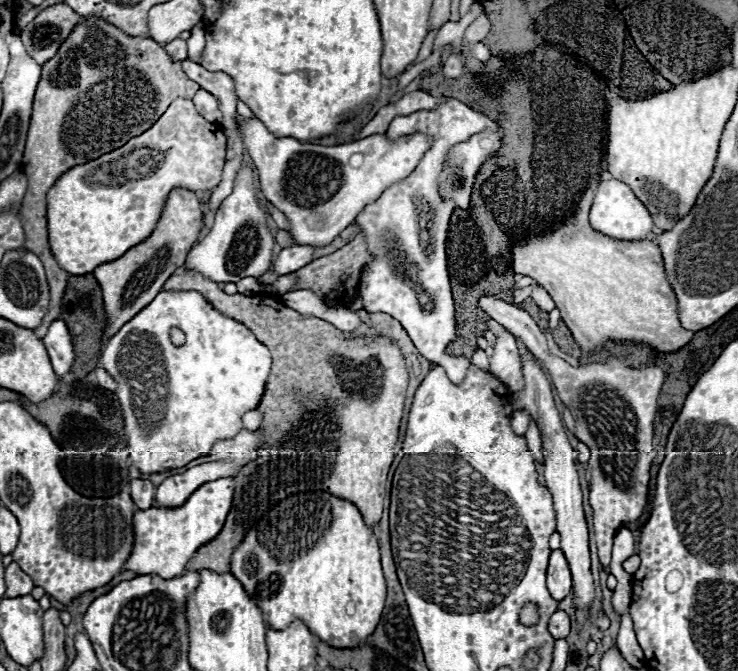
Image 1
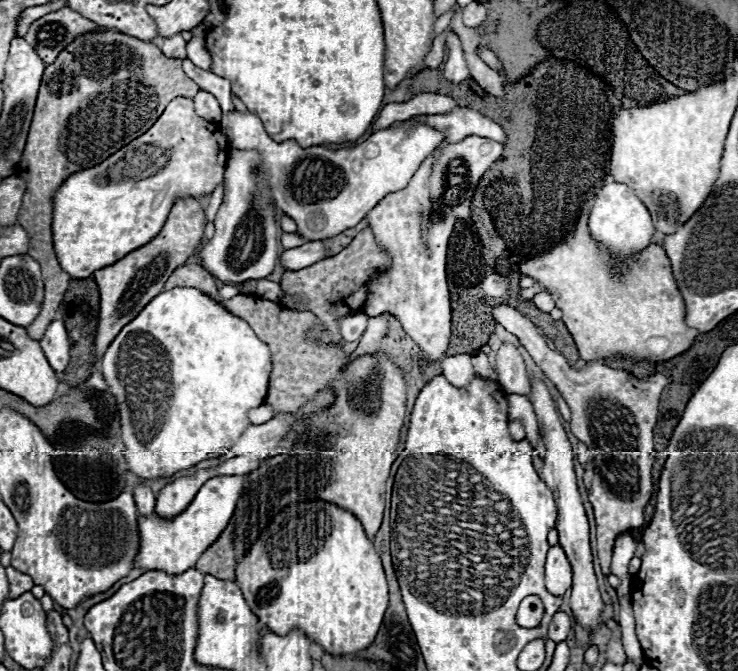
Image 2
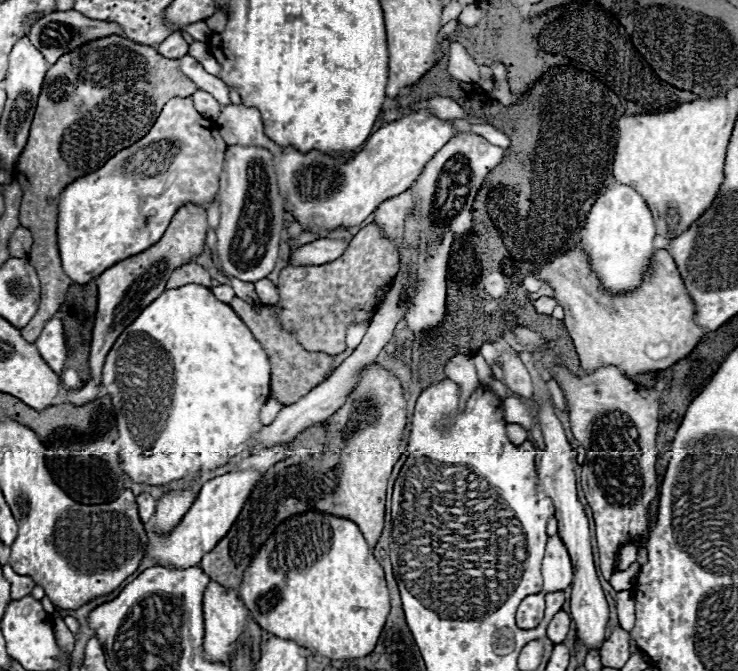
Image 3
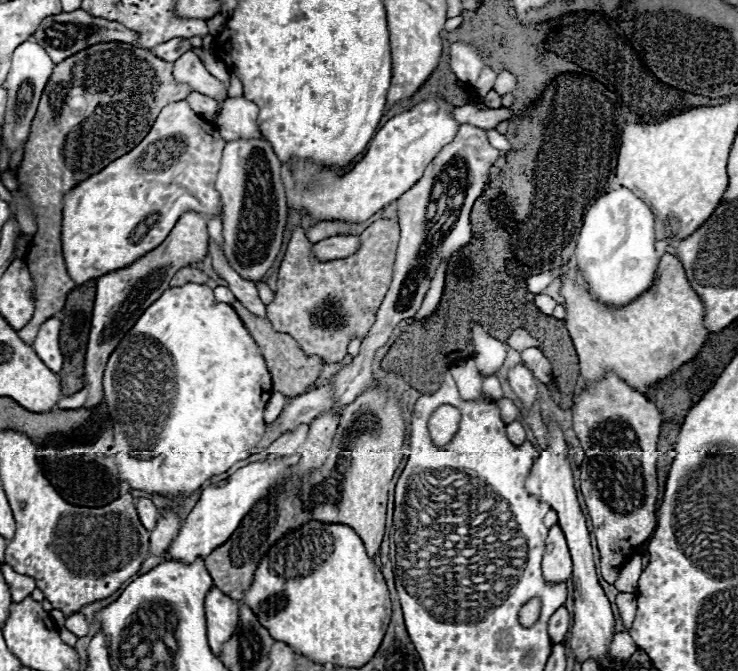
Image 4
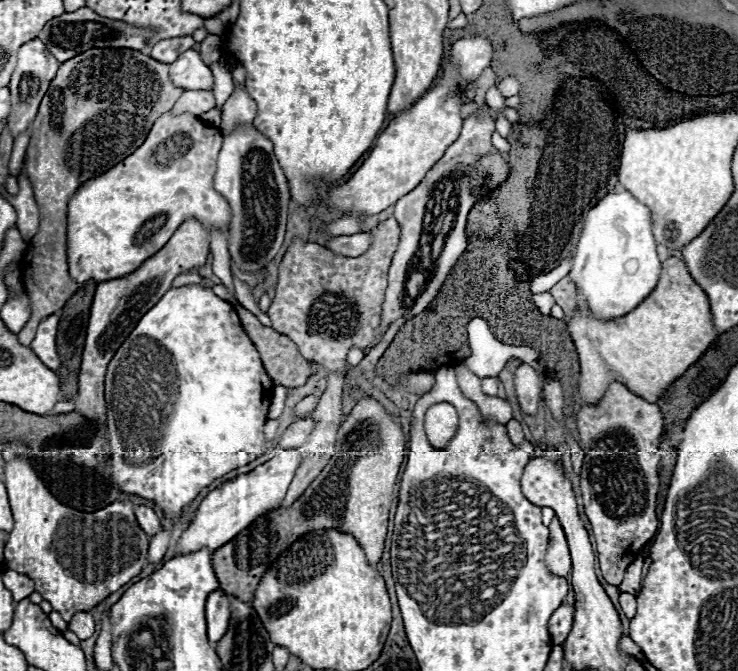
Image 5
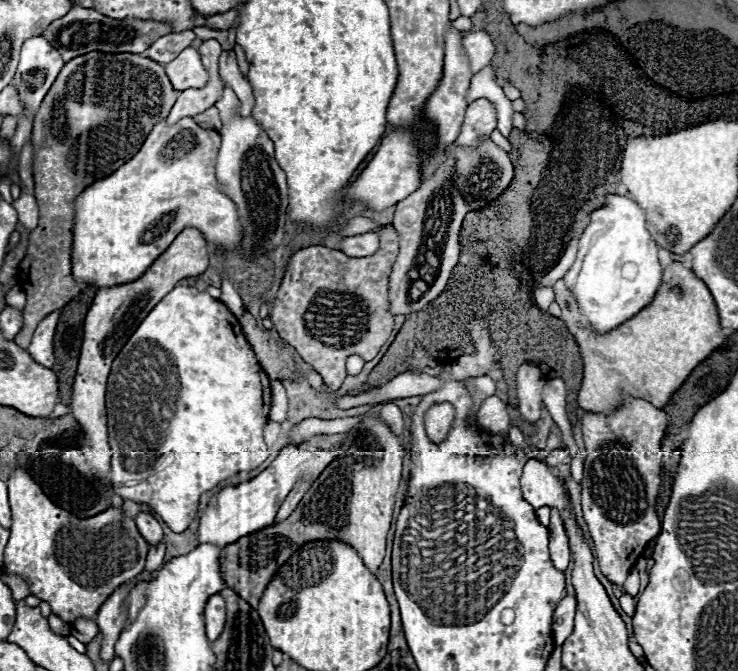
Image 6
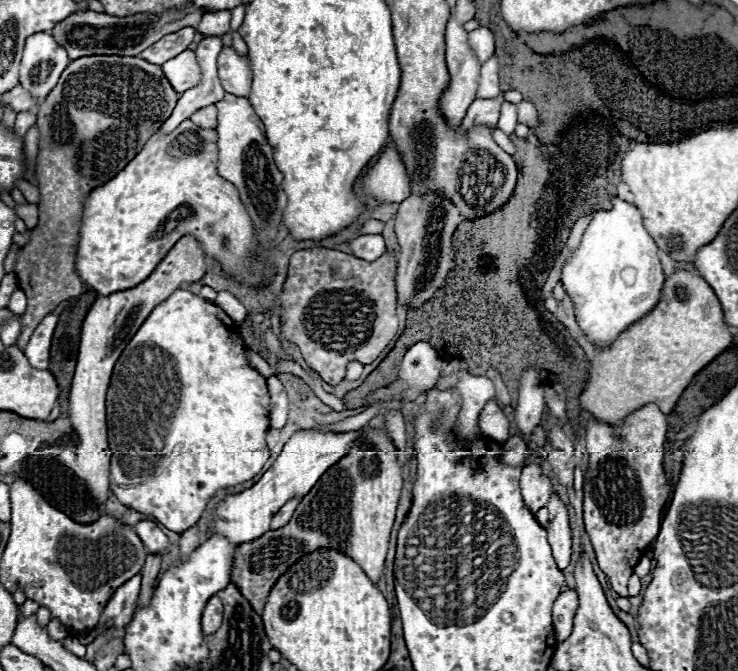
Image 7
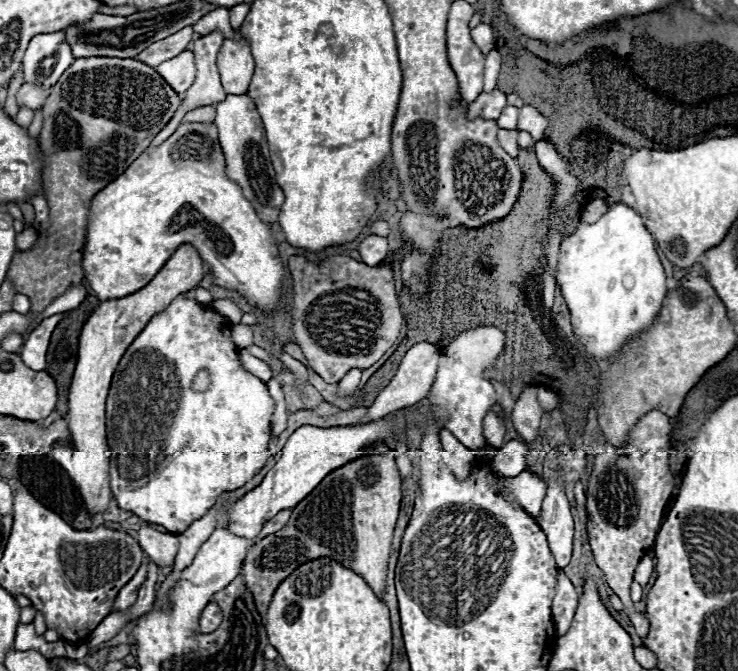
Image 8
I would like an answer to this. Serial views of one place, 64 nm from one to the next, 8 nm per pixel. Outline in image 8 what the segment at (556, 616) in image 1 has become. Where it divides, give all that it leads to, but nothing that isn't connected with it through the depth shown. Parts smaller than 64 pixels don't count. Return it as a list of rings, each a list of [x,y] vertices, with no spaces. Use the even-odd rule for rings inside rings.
[[[560,570],[558,584],[556,584],[556,596],[552,602],[552,620],[554,620],[558,636],[564,636],[568,632],[576,608],[578,608],[578,592],[572,586],[572,582],[564,576],[564,572]]]

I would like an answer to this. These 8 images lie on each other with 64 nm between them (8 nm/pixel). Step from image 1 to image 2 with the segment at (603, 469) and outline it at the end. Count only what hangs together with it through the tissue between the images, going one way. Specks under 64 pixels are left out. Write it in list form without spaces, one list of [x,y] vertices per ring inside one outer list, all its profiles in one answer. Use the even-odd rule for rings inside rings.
[[[498,304],[492,308],[492,316],[508,332],[512,332],[520,344],[530,352],[534,362],[554,382],[562,398],[572,410],[570,430],[586,444],[592,454],[592,480],[588,484],[588,500],[594,506],[598,558],[602,572],[610,574],[610,558],[614,540],[644,522],[644,506],[652,496],[652,464],[654,464],[654,426],[658,420],[658,402],[662,388],[668,380],[654,372],[646,378],[638,378],[626,370],[602,366],[600,362],[588,362],[580,370],[568,366],[566,358],[546,346],[538,328],[516,308]]]

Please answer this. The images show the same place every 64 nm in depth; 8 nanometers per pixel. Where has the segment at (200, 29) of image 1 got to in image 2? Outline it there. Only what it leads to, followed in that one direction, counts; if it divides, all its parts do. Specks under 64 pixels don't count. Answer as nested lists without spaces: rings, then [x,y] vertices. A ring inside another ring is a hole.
[[[192,36],[192,40],[188,42],[188,58],[196,64],[196,66],[200,66],[200,68],[204,68],[204,70],[210,70],[210,56],[208,56],[208,52],[206,52],[206,46],[204,46],[204,38],[200,38],[200,36]]]

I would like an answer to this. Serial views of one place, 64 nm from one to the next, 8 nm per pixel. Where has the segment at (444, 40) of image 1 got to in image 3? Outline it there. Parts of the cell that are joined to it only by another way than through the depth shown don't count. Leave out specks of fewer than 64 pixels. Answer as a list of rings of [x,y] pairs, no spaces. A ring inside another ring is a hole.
[[[450,42],[448,54],[448,74],[460,82],[476,82],[478,80],[478,64],[466,52],[460,42]]]

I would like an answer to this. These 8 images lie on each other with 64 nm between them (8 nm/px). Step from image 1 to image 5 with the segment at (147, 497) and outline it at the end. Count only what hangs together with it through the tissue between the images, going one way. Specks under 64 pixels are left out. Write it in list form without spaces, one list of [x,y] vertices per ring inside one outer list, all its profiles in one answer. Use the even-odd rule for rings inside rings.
[[[138,506],[136,518],[148,536],[152,536],[152,534],[156,534],[156,530],[160,530],[160,518],[150,506]]]

